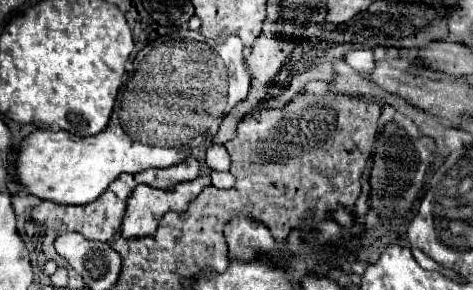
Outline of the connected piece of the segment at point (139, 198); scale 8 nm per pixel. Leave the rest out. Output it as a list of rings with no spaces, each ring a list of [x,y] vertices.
[[[198,176],[194,180],[182,182],[178,186],[170,186],[170,188],[150,188],[150,186],[136,186],[130,194],[130,198],[126,200],[126,218],[122,220],[122,236],[124,238],[144,238],[156,232],[156,226],[162,218],[162,214],[176,210],[176,212],[184,212],[188,208],[188,204],[206,188],[210,186],[210,178],[208,176]]]

